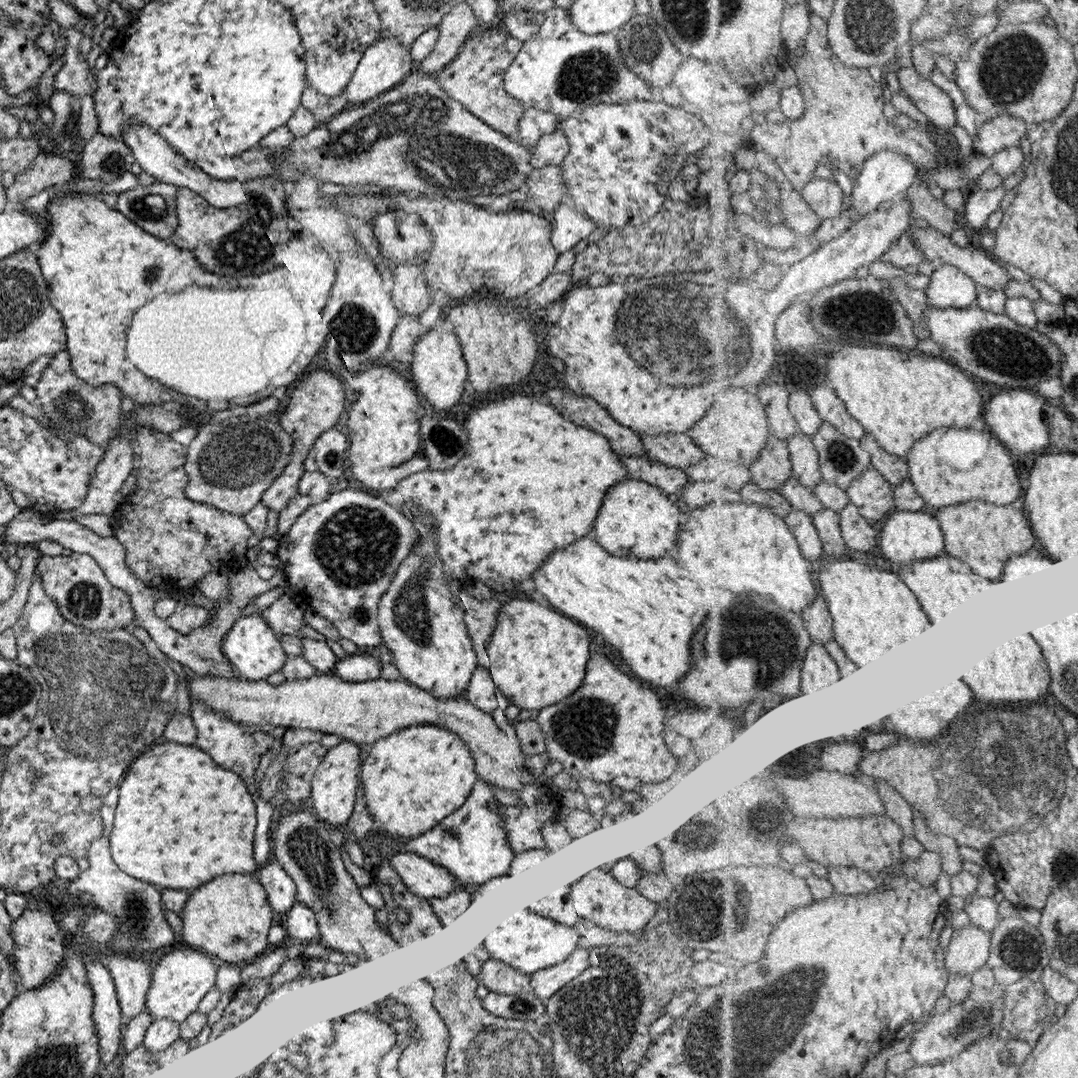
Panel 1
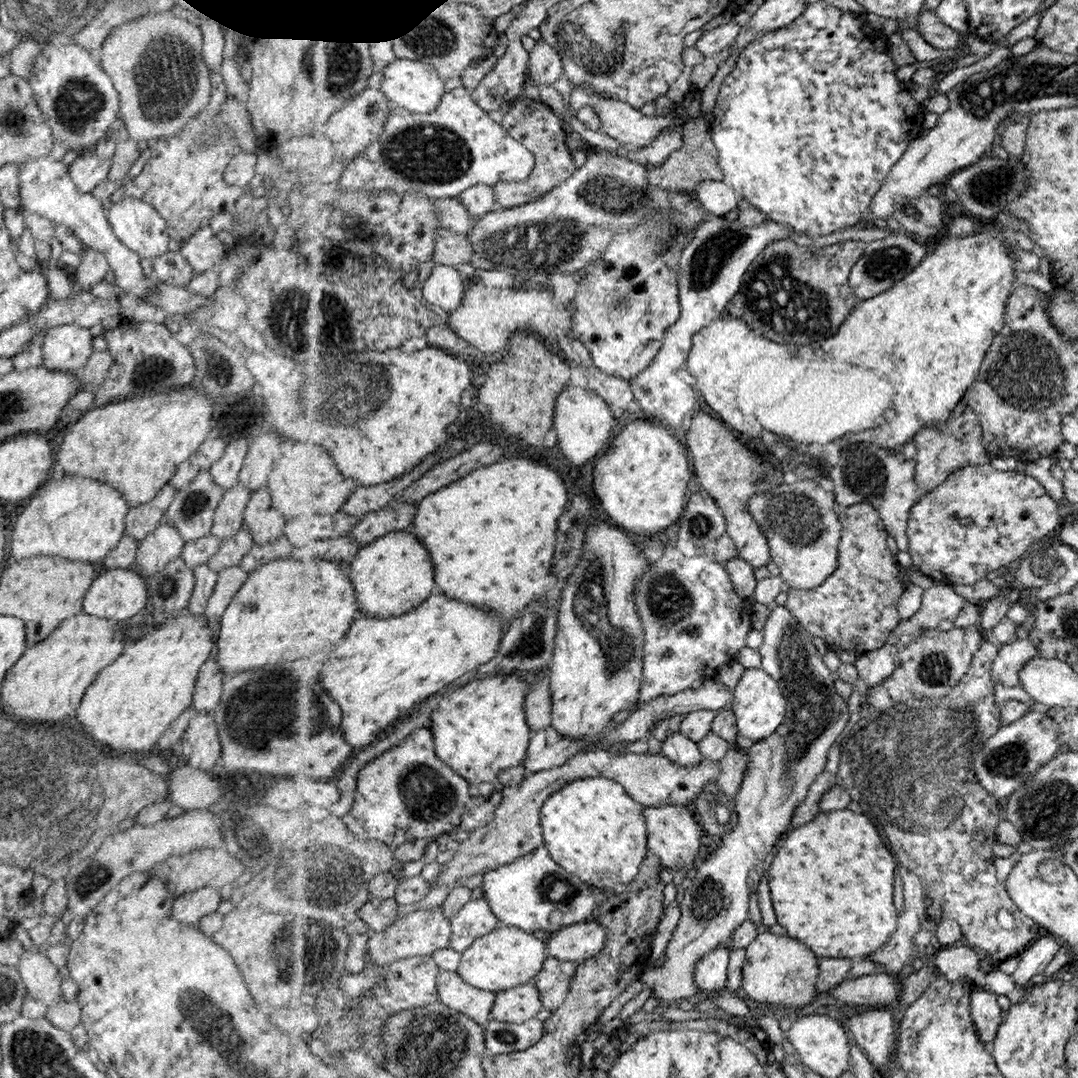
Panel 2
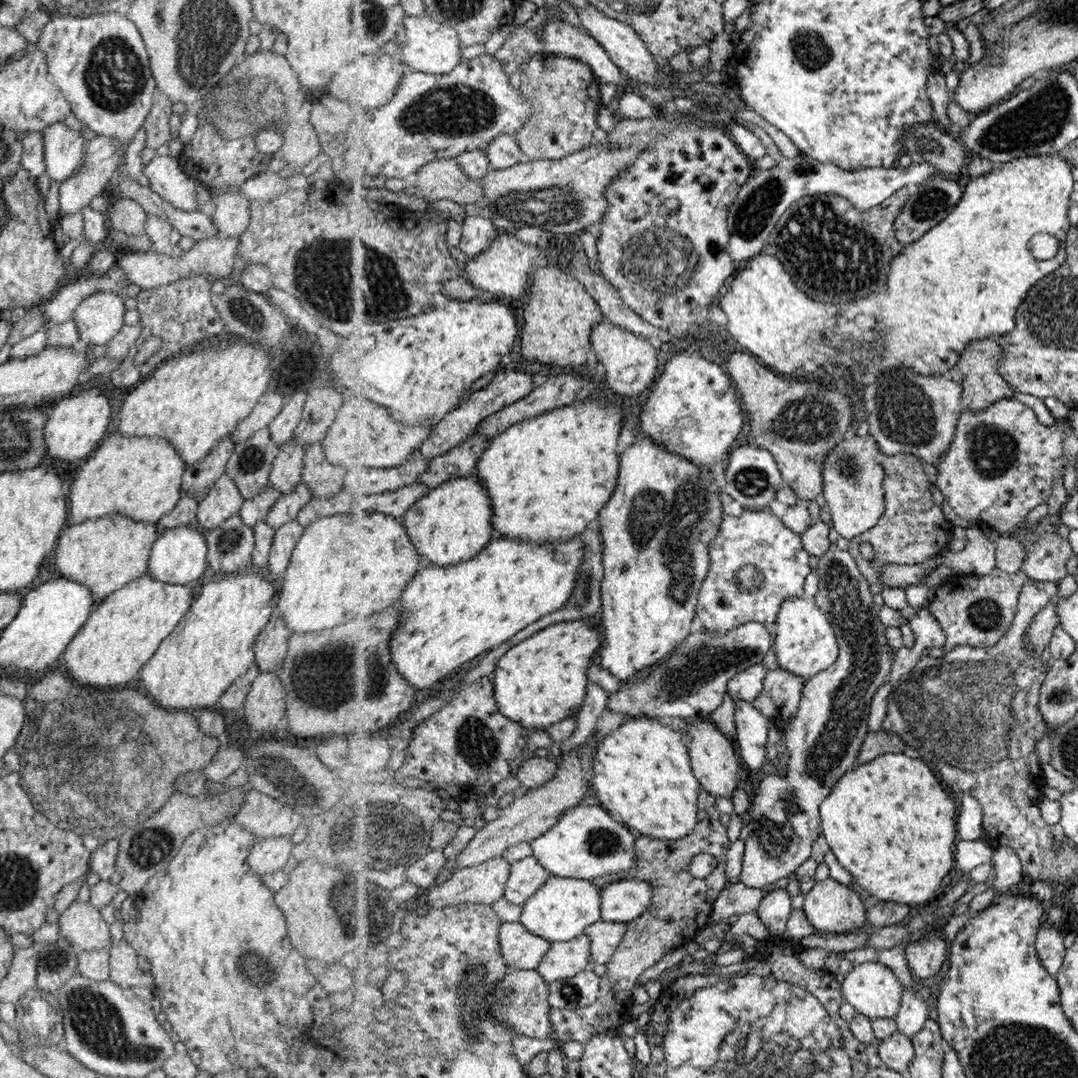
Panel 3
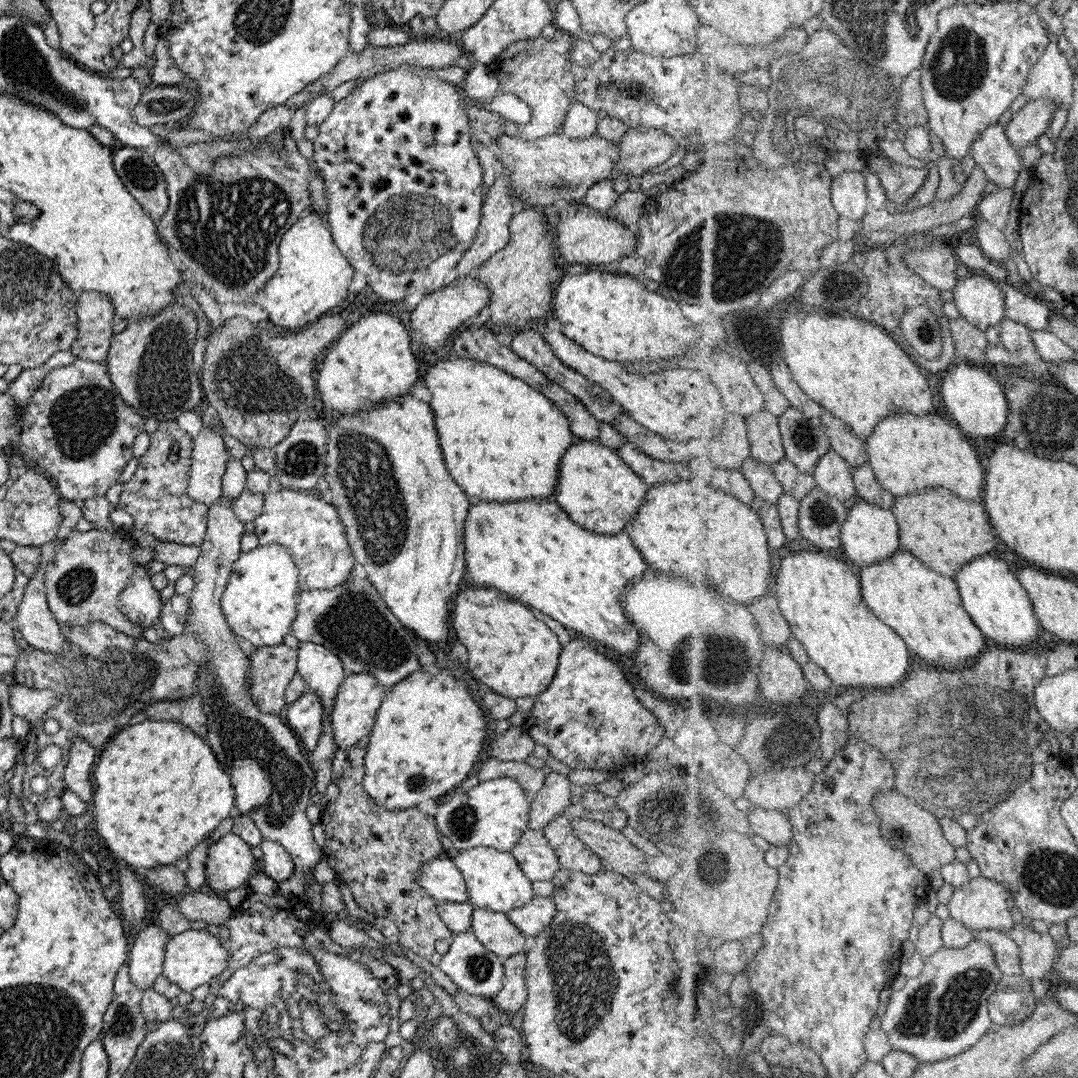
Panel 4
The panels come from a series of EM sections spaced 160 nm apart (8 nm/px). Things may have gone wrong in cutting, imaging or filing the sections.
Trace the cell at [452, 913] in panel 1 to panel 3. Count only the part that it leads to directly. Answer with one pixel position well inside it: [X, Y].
[606, 936]

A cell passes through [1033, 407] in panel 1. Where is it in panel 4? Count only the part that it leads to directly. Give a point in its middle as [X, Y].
[974, 398]

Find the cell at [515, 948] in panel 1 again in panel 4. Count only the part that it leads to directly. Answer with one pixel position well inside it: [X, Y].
[495, 881]

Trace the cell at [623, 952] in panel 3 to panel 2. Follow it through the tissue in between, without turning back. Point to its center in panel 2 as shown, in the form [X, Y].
[548, 1072]

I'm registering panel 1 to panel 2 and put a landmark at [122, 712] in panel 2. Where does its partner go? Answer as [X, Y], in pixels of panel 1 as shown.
[891, 636]

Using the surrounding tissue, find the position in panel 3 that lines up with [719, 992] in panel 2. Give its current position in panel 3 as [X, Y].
[784, 944]

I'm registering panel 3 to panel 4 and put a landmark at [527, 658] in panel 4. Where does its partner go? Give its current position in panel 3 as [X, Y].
[528, 679]

